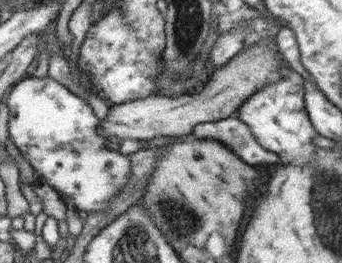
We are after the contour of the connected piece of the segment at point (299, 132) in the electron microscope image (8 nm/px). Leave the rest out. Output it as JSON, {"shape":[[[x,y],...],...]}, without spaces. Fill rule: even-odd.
{"shape":[[[289,67],[282,68],[282,77],[254,92],[238,108],[238,119],[250,129],[256,141],[267,150],[276,152],[286,165],[306,165],[319,148],[313,144],[314,126],[304,103],[304,78]]]}

